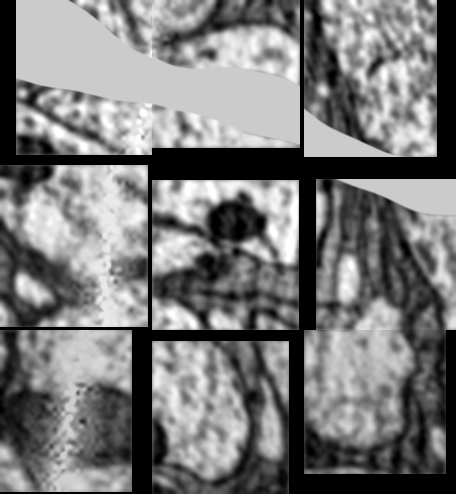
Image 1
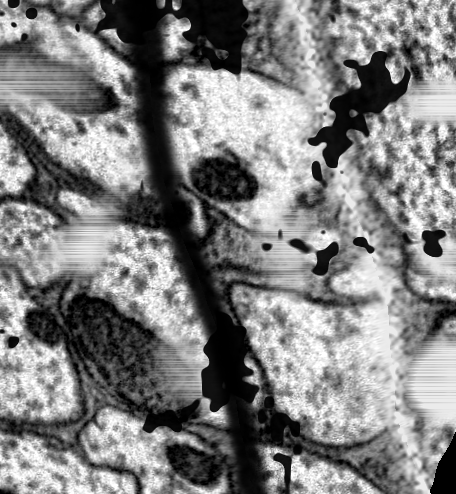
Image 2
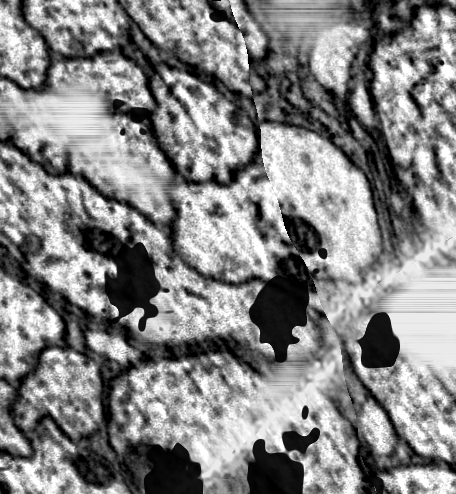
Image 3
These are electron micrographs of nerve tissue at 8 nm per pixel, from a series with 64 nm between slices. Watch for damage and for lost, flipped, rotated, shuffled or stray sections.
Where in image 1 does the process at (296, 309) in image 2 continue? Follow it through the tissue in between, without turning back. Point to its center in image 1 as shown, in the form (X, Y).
(352, 376)

